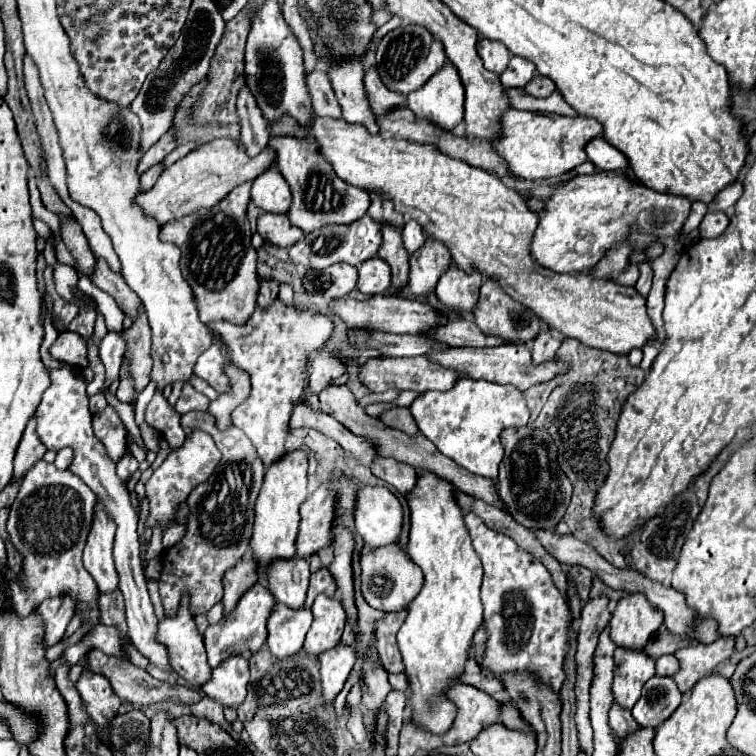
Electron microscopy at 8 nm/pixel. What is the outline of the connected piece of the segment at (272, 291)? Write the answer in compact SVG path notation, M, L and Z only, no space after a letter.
M261 282L259 288L259 306L265 310L279 298L279 284L277 282Z

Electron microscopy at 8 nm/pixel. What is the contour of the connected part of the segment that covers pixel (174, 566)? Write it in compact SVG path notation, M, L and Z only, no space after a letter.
M187 412L185 418L185 434L189 436L193 430L203 430L213 436L217 448L223 458L215 472L207 482L193 488L187 498L189 518L185 536L171 548L161 554L161 576L159 576L159 594L167 616L175 616L179 610L183 594L189 596L189 612L193 616L207 614L223 598L223 572L231 570L245 554L251 530L253 530L253 508L263 484L265 466L259 460L255 448L249 438L239 428L217 430L215 420L209 412Z

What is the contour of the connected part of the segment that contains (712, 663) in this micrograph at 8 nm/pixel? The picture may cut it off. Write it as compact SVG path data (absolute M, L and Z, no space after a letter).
M725 636L719 638L711 644L689 644L687 648L681 648L675 652L681 668L679 672L673 676L673 680L677 682L681 692L689 692L703 676L709 676L713 672L713 668L723 662L729 660L729 656L735 650L735 638L733 636Z

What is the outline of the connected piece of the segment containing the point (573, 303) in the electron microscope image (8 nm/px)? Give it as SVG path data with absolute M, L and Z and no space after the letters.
M283 114L279 120L269 124L271 138L291 136L291 138L311 138L315 140L319 154L333 166L335 174L351 186L375 192L383 200L391 200L395 210L405 216L405 220L417 220L427 238L443 242L451 256L453 264L467 272L479 272L483 280L495 280L513 300L519 300L523 306L531 308L541 320L551 328L563 332L563 336L577 338L587 346L607 350L613 354L629 354L631 348L643 348L643 344L655 336L653 324L645 312L645 298L637 294L635 288L621 286L615 280L593 280L589 274L557 274L541 268L529 256L529 244L537 228L537 216L527 208L527 202L515 190L503 186L503 182L475 166L469 166L463 160L441 154L429 144L415 144L399 138L385 138L381 134L371 136L361 124L349 124L343 118L317 118L311 116L309 124L299 124L293 116Z

